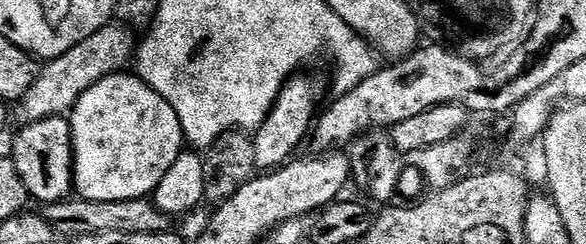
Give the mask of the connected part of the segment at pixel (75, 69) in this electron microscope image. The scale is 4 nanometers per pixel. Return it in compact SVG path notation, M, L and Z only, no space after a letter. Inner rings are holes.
M107 24L100 28L100 32L92 32L88 40L80 40L80 44L64 52L64 56L49 59L39 69L38 79L34 81L32 88L28 88L28 92L16 103L19 123L69 115L80 100L80 96L84 96L84 92L88 92L92 84L104 80L110 74L125 71L129 67L126 66L129 62L131 65L136 54L134 34L135 31L129 26Z

